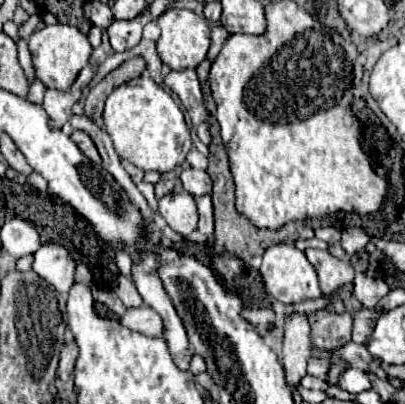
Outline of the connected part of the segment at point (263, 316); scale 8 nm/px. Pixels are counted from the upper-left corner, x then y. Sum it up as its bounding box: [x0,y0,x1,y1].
[242,308,275,327]

